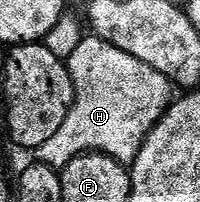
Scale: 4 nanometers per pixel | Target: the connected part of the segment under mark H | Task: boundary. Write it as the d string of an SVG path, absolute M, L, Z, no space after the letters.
M93 35L81 38L77 49L74 49L74 53L66 61L66 66L71 81L75 85L76 99L58 132L54 133L54 136L50 137L45 145L36 149L37 160L57 171L62 171L74 157L97 153L108 155L120 163L130 165L141 151L154 125L171 104L172 84L150 65L143 64L138 58L124 53L117 46L110 45L104 39Z

